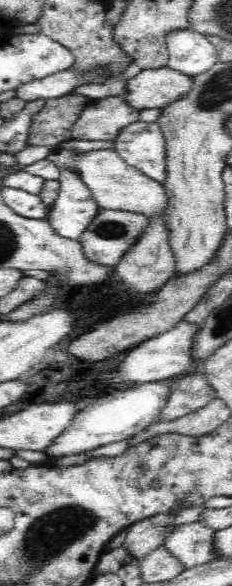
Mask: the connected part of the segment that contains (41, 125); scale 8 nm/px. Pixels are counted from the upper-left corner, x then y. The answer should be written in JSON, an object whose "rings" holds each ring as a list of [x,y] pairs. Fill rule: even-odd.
{"rings":[[[68,93],[60,98],[47,99],[34,115],[28,130],[28,145],[50,146],[53,151],[65,140],[72,139],[72,126],[87,105],[89,98]]]}

